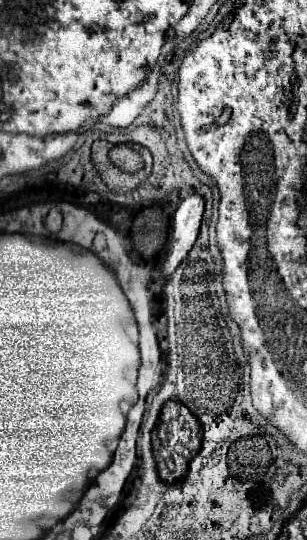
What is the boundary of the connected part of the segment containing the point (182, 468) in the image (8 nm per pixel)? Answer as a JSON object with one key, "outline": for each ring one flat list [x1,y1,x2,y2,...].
{"outline":[[176,400,166,402,156,422,156,428,152,430,152,452,160,480,166,484,174,484,182,480,188,472,190,460,198,454,200,444,202,444,202,424,198,422,198,418,194,418,194,414,182,402]]}

